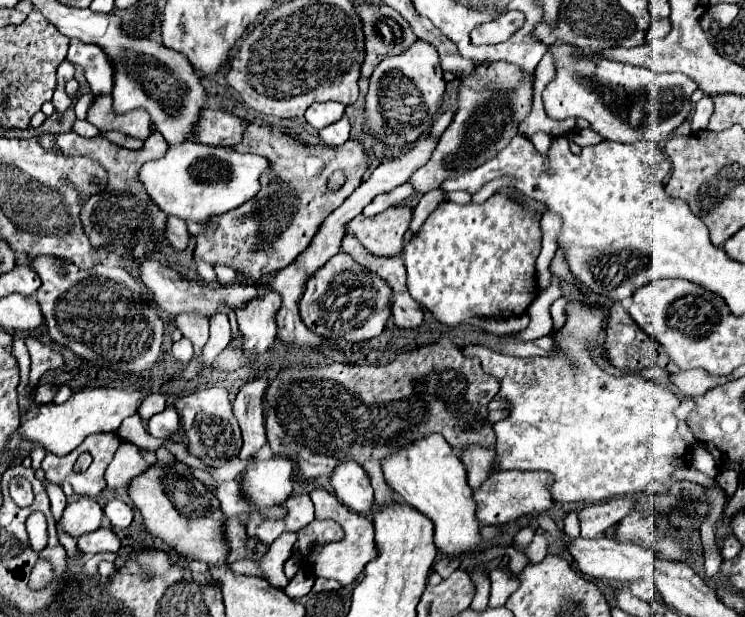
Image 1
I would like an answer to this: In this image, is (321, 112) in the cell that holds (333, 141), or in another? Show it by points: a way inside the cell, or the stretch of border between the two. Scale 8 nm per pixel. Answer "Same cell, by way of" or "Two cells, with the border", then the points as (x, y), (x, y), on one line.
Two cells, with the border (319, 130), (324, 129), (324, 127), (327, 127), (328, 125), (331, 125), (332, 123), (334, 123), (334, 121), (339, 121), (345, 115)

